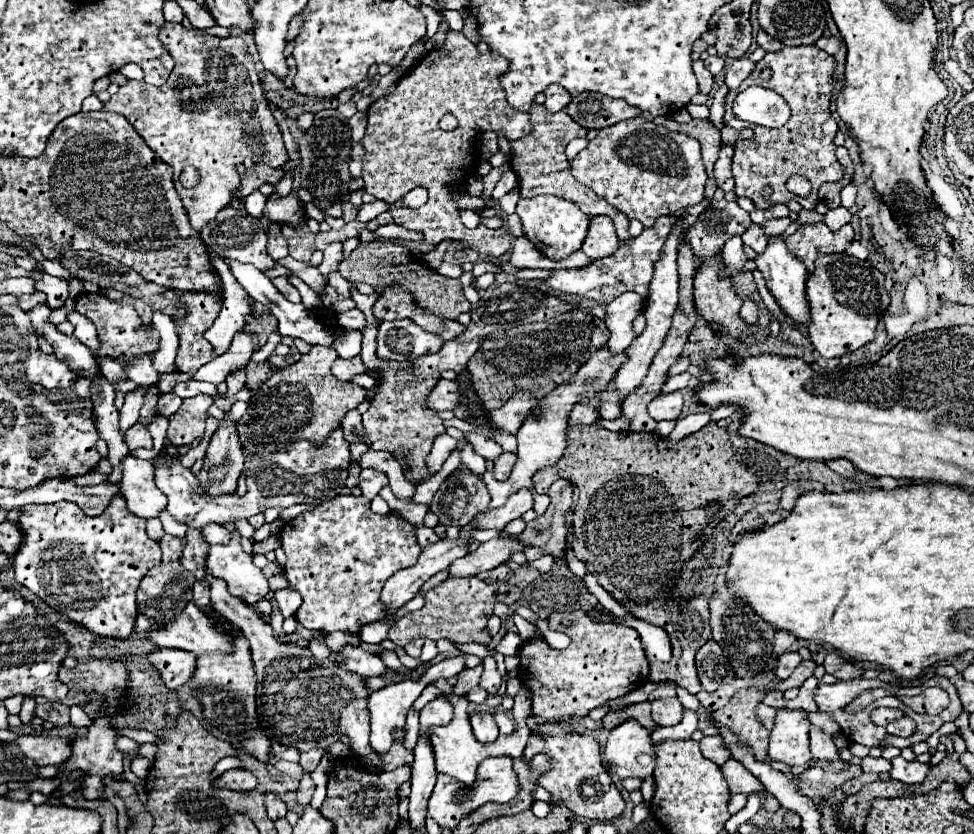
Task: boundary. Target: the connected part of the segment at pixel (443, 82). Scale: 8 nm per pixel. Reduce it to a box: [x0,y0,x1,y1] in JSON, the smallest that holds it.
[361,31,531,257]

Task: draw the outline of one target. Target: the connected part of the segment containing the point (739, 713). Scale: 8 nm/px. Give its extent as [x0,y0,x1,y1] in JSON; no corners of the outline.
[713,689,769,761]

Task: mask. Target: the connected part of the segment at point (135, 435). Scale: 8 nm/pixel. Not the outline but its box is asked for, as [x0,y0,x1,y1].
[125,421,153,451]

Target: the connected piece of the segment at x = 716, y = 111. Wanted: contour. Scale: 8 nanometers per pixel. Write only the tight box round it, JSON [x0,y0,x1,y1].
[709,85,727,127]

